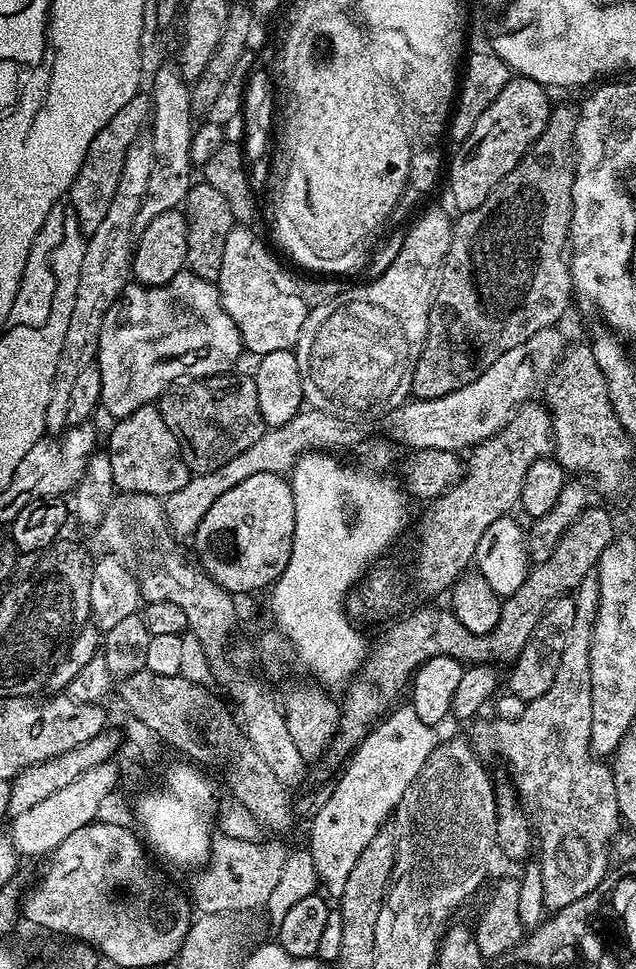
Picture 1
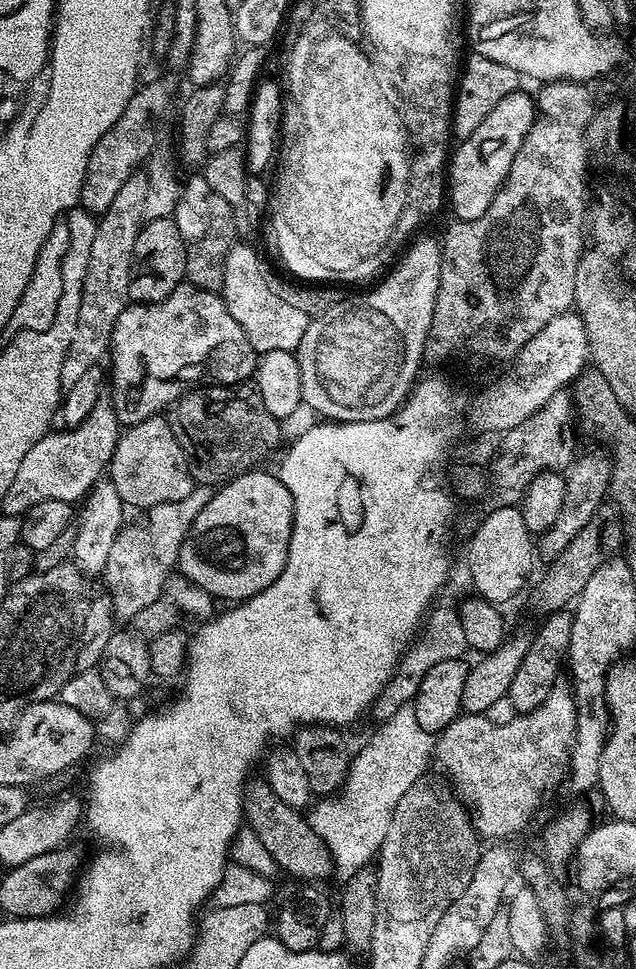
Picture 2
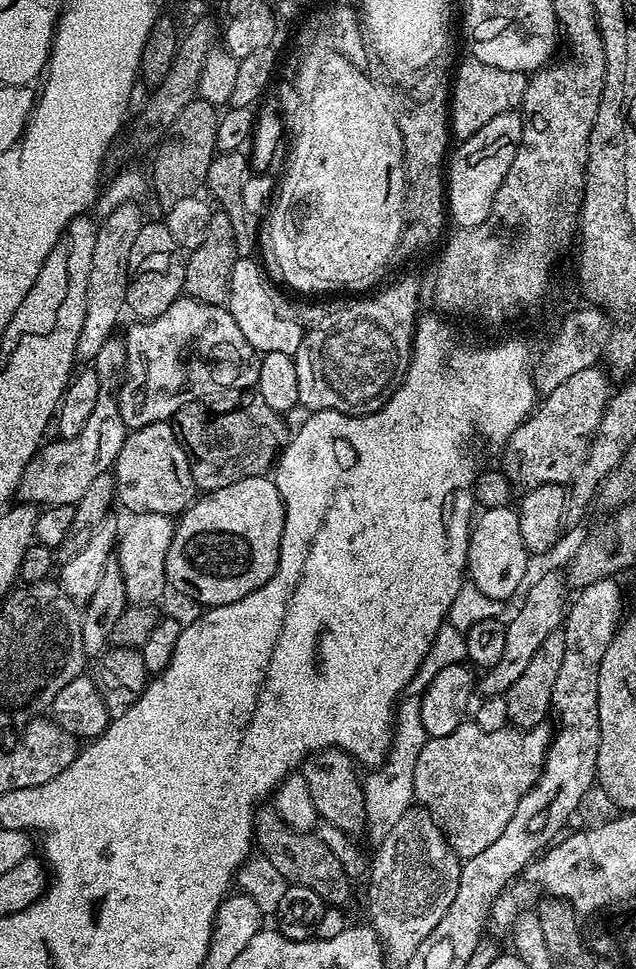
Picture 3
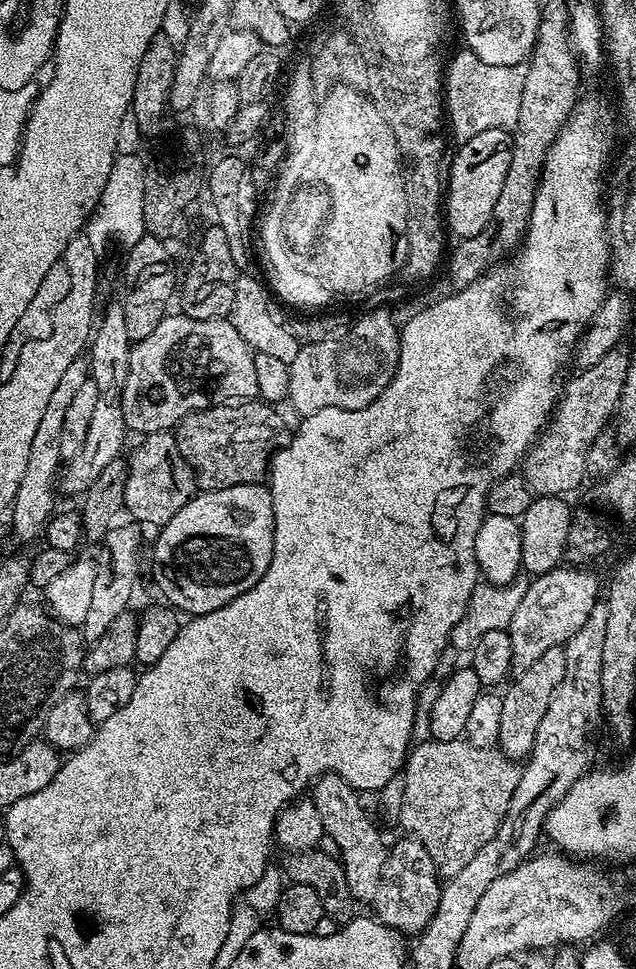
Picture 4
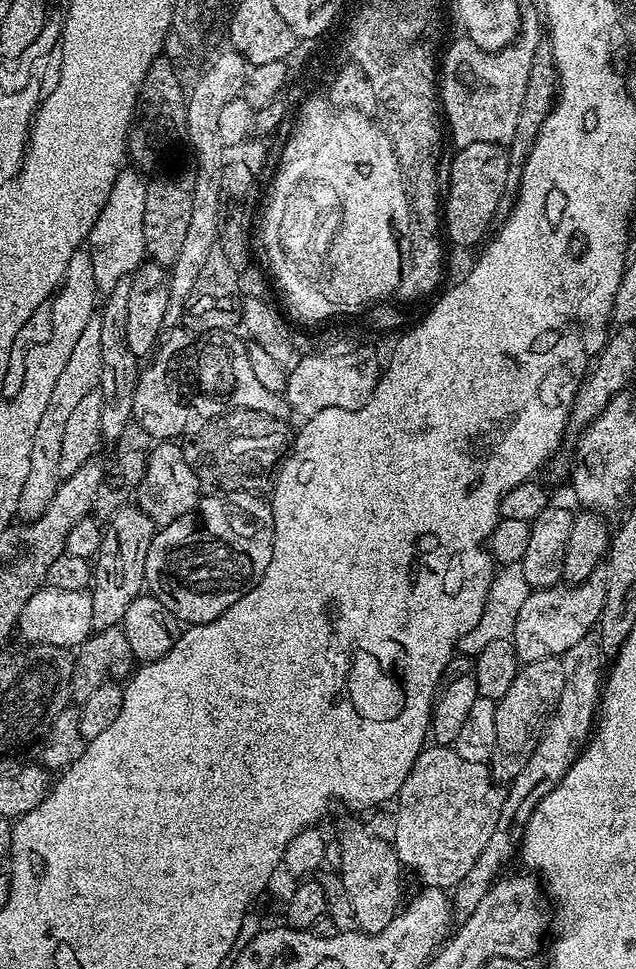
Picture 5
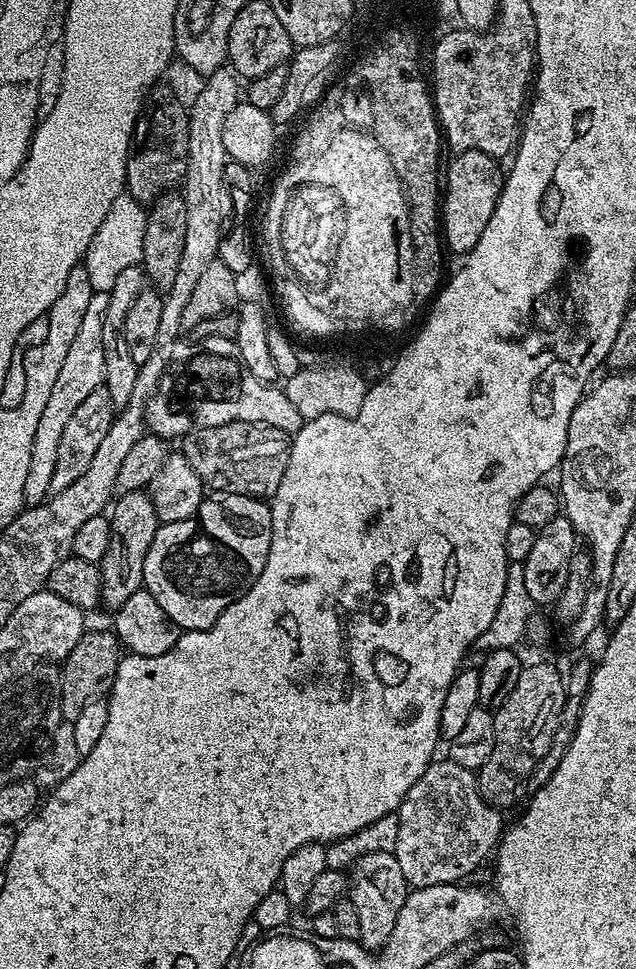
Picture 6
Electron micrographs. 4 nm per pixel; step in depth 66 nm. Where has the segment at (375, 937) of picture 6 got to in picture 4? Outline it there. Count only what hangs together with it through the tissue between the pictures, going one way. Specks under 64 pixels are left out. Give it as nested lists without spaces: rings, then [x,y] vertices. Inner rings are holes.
[[[329,774],[320,776],[311,785],[310,798],[314,806],[318,806],[318,815],[322,817],[325,837],[329,841],[332,839],[331,847],[338,853],[338,859],[344,865],[346,882],[350,882],[353,896],[360,902],[375,901],[384,880],[389,845],[384,844],[383,834],[376,829],[375,822],[368,817],[368,812],[360,801],[363,800],[361,793],[349,786],[341,776]]]

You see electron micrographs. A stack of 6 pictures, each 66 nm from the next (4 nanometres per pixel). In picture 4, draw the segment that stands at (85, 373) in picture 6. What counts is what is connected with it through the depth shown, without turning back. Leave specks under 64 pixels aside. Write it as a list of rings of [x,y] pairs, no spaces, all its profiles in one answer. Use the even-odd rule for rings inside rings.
[[[79,358],[66,366],[61,381],[58,382],[54,395],[38,422],[38,434],[34,434],[34,442],[30,442],[30,462],[26,462],[26,474],[22,474],[22,482],[18,486],[18,494],[14,498],[10,509],[10,521],[12,520],[12,532],[20,540],[32,540],[39,537],[48,526],[48,521],[54,515],[57,507],[56,500],[52,497],[52,490],[58,484],[58,471],[62,466],[60,455],[60,439],[62,438],[62,422],[66,419],[66,406],[78,394],[78,389],[90,379],[90,369],[87,359]]]

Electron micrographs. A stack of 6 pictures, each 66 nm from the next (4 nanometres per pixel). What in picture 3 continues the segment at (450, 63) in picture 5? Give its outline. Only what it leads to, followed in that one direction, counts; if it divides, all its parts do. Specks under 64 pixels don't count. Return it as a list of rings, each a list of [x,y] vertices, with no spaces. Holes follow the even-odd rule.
[[[471,58],[465,59],[464,65],[457,67],[454,79],[450,85],[450,132],[457,141],[470,138],[490,122],[490,118],[498,118],[498,114],[519,109],[524,102],[524,91],[529,77],[522,72],[507,72],[498,70],[494,66],[486,66],[486,62],[478,62]]]

